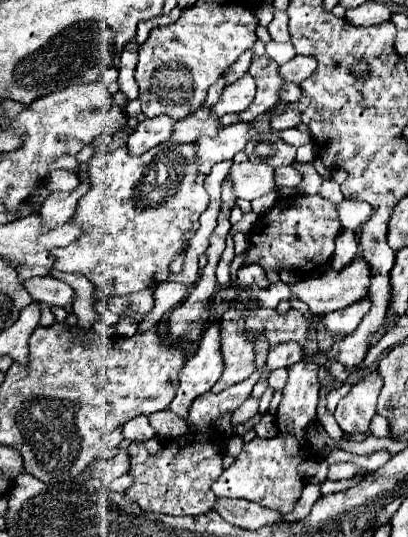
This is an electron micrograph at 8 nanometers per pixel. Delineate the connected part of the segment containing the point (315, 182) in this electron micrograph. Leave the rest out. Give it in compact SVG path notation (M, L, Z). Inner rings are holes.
M294 164L294 168L304 176L304 180L298 184L298 192L316 194L324 182L324 176L320 176L310 164Z

